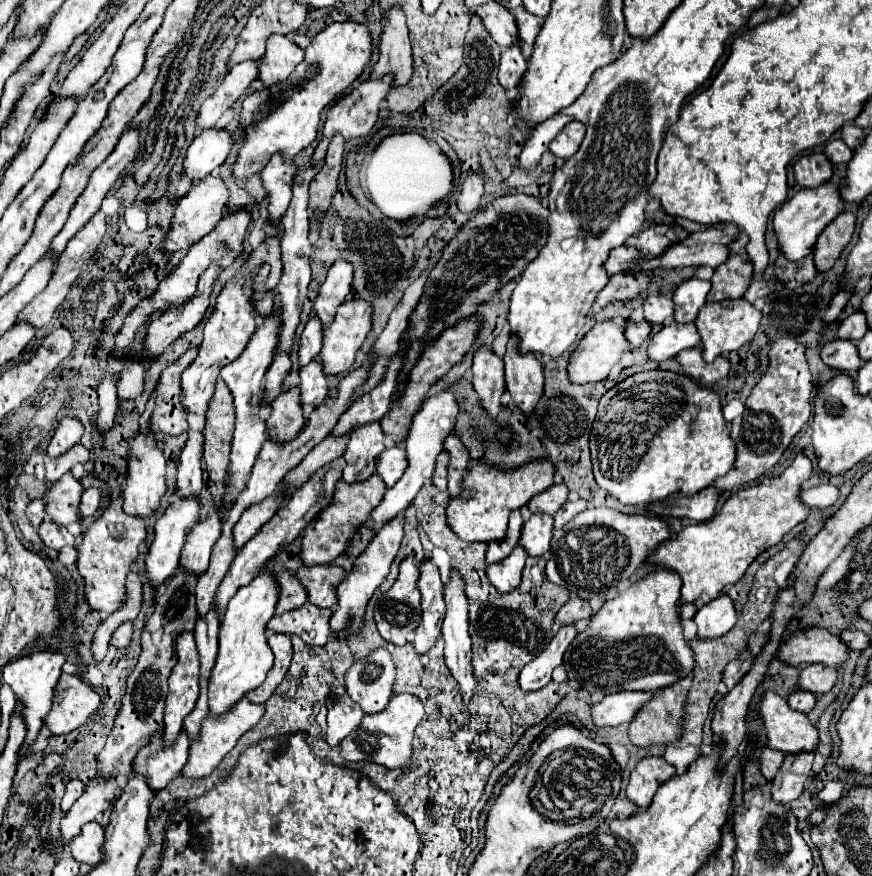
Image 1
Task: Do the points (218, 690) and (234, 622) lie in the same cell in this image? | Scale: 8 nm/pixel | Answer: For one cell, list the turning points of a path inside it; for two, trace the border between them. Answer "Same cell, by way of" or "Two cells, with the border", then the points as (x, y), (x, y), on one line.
Same cell, by way of (231, 673), (239, 644)

